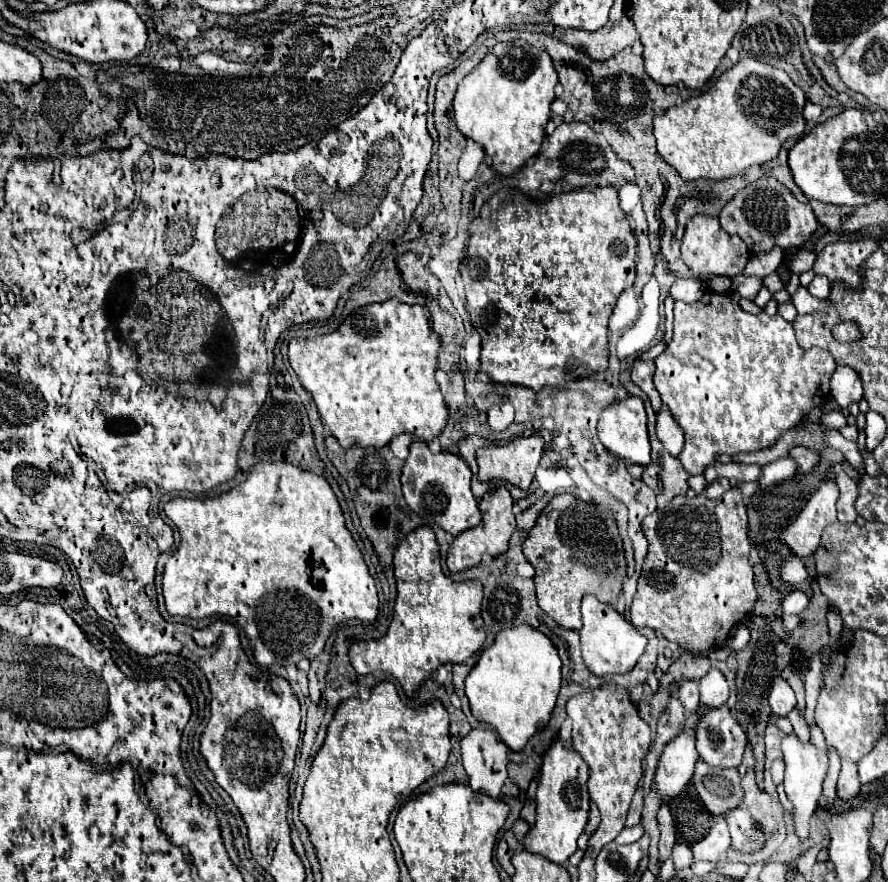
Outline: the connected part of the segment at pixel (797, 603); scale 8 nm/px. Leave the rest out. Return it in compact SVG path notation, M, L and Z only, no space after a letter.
M790 591L782 599L782 607L784 607L786 615L790 615L790 613L802 613L806 609L806 605L808 605L808 597L802 591Z

